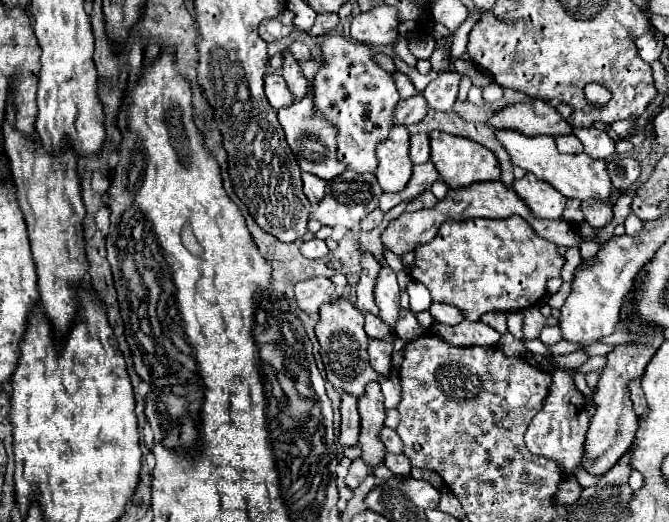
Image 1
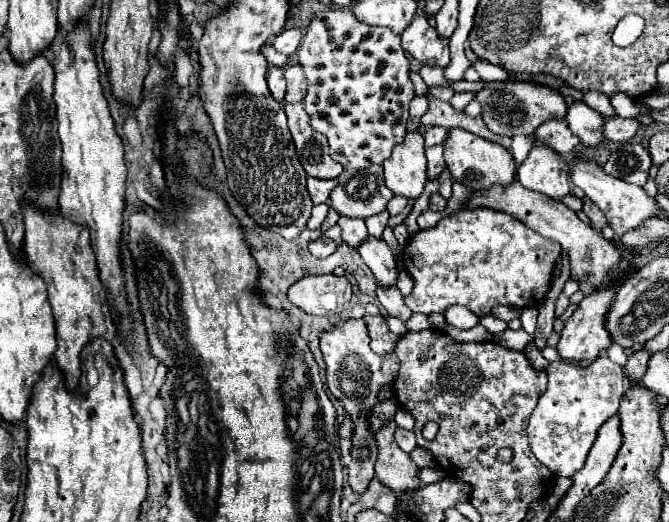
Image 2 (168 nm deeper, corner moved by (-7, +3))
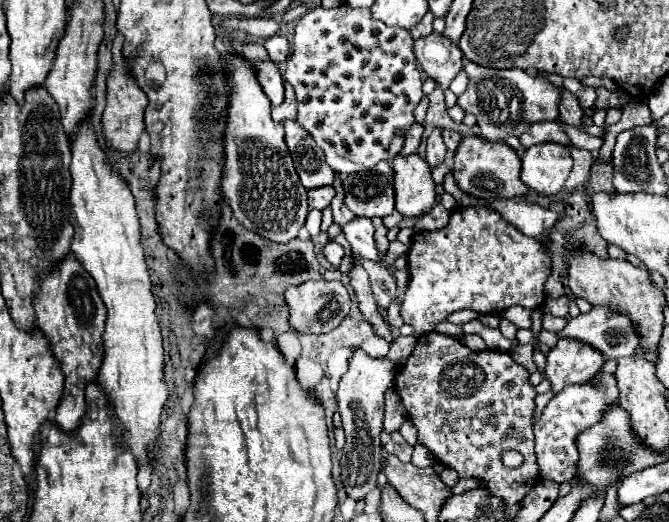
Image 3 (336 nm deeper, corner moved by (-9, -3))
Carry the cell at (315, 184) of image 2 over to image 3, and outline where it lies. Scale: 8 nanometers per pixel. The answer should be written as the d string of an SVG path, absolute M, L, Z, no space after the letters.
M323 186L323 188L313 188L313 190L307 190L307 198L309 198L309 206L311 208L317 208L317 210L323 210L331 204L335 196L335 188L333 186Z

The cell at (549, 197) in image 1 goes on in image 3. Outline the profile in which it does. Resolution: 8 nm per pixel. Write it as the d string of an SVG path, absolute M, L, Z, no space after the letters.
M553 142L527 148L521 162L521 182L541 196L559 194L573 168L569 148Z

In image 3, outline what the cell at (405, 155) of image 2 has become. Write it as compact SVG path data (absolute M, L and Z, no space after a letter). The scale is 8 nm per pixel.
M417 154L395 156L395 208L403 216L421 216L435 204L435 184L429 164Z

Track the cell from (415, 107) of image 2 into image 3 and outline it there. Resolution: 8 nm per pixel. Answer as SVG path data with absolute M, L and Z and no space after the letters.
M414 122L409 132L405 135L405 143L400 154L407 156L415 152L421 143L423 132L424 127L420 123Z

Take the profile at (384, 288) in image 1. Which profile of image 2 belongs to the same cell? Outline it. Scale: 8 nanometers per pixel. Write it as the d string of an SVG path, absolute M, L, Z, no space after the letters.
M369 236L369 242L361 242L357 252L365 260L365 264L373 270L379 286L395 286L397 284L395 256L393 256L391 248L385 244L385 240Z

